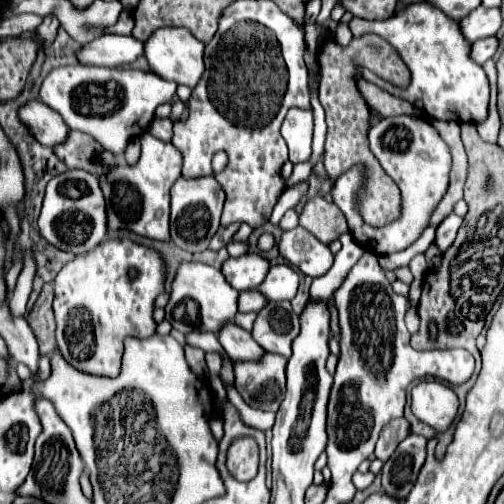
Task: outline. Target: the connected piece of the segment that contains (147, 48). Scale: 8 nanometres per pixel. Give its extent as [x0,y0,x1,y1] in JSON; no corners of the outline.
[143,27,205,87]

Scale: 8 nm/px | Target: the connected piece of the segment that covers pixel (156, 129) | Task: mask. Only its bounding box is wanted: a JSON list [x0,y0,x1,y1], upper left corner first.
[149,119,171,141]

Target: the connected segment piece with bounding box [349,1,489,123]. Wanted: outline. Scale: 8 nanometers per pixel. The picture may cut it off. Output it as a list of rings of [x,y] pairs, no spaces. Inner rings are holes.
[[[411,3],[407,7],[395,9],[395,13],[389,19],[383,21],[367,21],[353,17],[349,21],[349,29],[353,37],[361,37],[365,33],[375,33],[389,41],[389,45],[399,53],[407,69],[411,71],[411,83],[407,87],[397,87],[381,77],[377,77],[373,71],[359,67],[359,75],[367,81],[375,83],[377,87],[389,91],[395,97],[401,97],[409,101],[419,111],[427,113],[433,119],[449,121],[459,119],[461,123],[477,123],[487,117],[487,105],[489,105],[489,83],[487,75],[481,69],[481,65],[471,63],[469,59],[469,47],[459,35],[457,21],[443,15],[437,7],[431,3]]]

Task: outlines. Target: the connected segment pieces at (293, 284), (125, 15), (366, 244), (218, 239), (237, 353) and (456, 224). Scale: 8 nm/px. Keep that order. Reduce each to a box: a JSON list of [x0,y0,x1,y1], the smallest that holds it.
[[259,265,299,301],[103,11,133,35],[331,115,451,255],[209,223,241,251],[217,323,263,359],[435,213,463,251]]

